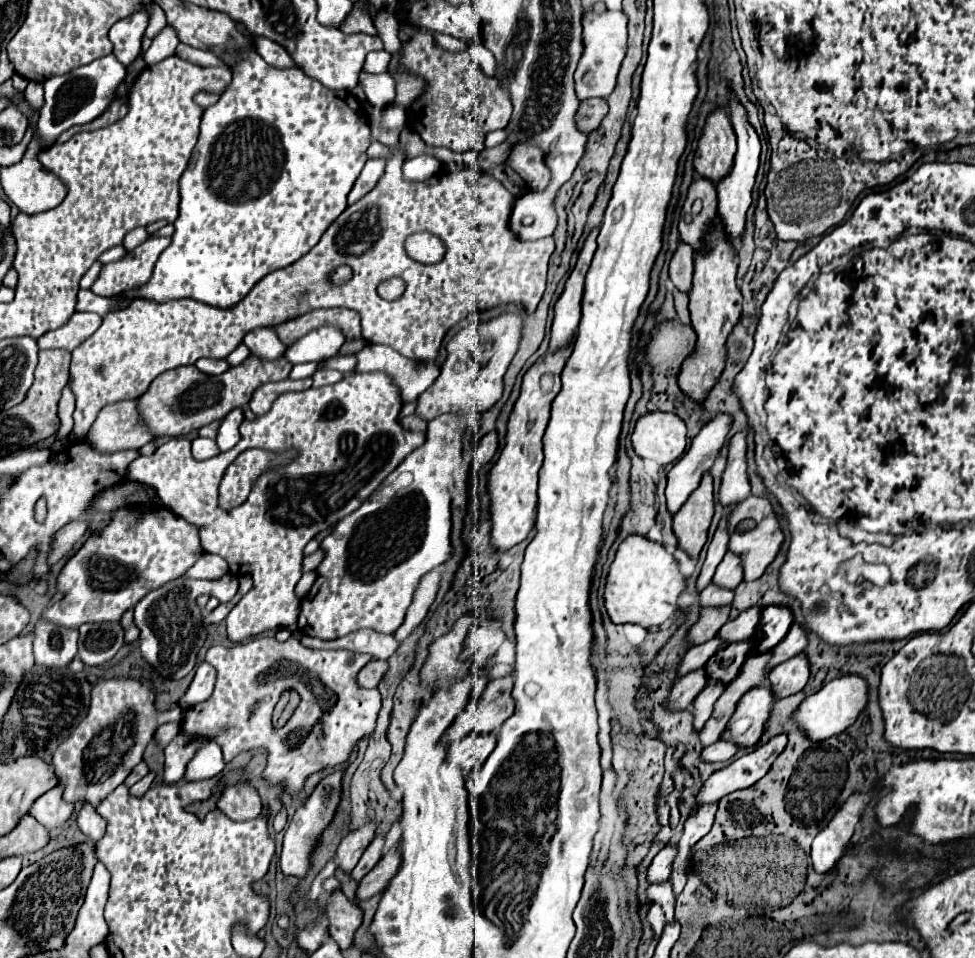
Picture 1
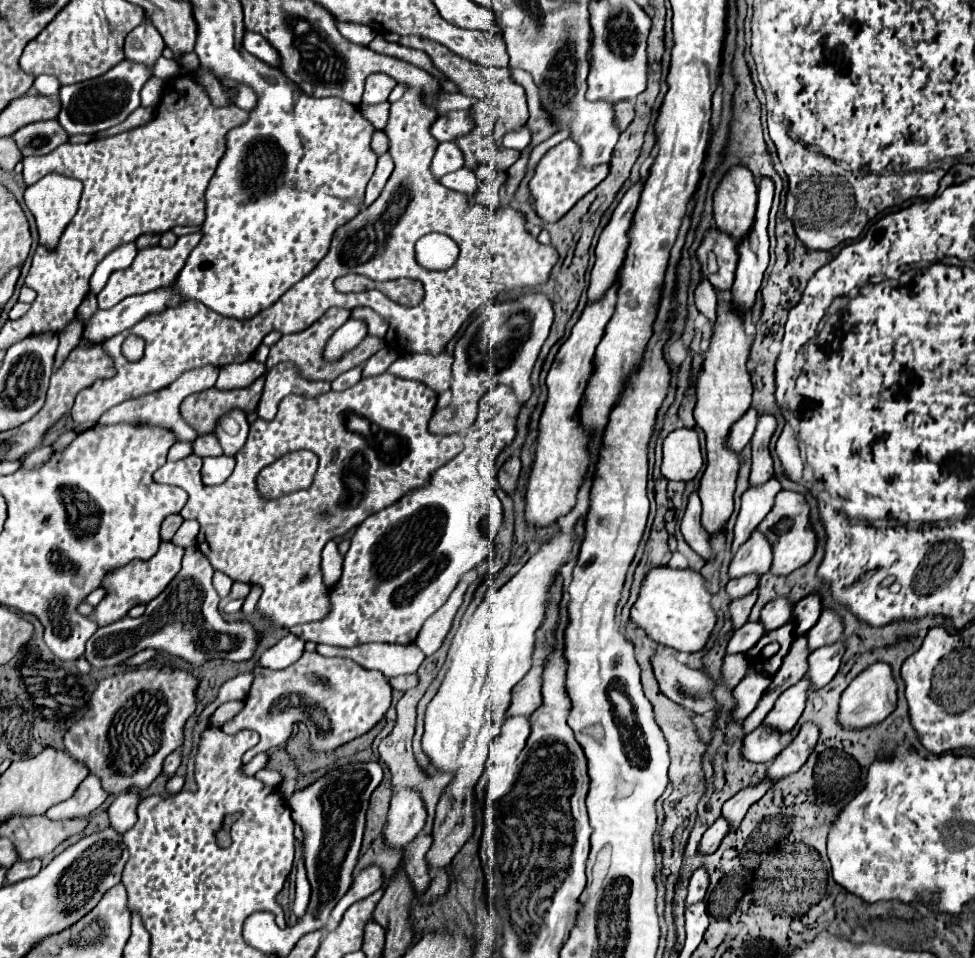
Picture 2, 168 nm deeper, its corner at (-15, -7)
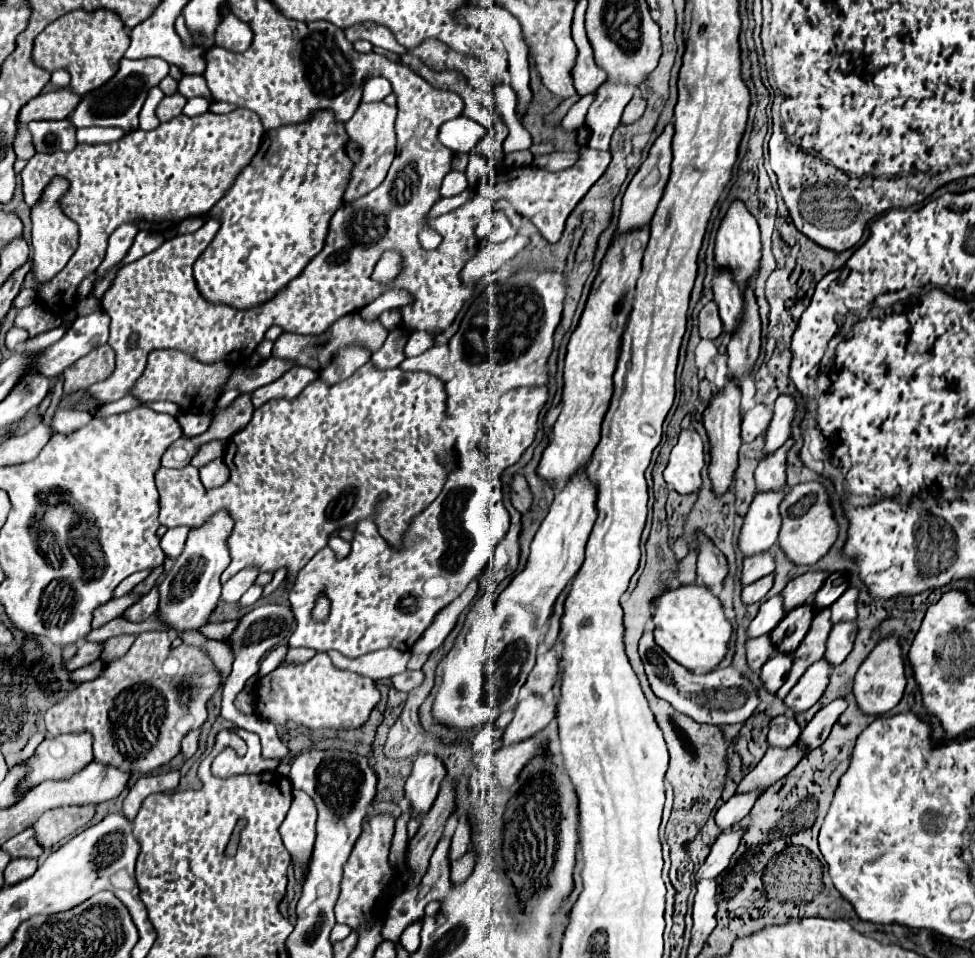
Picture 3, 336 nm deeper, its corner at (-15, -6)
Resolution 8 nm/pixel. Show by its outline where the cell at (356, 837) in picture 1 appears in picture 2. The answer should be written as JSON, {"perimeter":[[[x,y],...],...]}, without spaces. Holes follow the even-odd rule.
{"perimeter":[[[410,788],[396,792],[390,800],[388,822],[382,832],[384,844],[388,848],[402,848],[422,830],[424,820],[426,820],[426,810],[418,792]]]}

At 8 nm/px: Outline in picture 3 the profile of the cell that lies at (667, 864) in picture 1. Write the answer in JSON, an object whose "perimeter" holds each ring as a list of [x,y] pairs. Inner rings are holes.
{"perimeter":[[[748,791],[748,793],[740,793],[734,795],[730,801],[726,801],[718,811],[716,811],[716,823],[720,829],[730,829],[732,825],[740,823],[752,809],[752,805],[756,803],[756,799],[760,797],[760,791]]]}

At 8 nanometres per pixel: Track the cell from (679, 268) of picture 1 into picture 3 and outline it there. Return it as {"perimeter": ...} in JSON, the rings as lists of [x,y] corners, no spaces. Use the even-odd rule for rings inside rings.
{"perimeter":[[[706,303],[700,311],[700,337],[702,339],[716,339],[722,335],[722,321],[718,317],[716,303]]]}

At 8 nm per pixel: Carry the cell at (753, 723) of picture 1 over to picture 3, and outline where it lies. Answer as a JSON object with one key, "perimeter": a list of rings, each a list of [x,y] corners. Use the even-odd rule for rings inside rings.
{"perimeter":[[[826,659],[812,663],[800,677],[800,681],[792,687],[792,691],[786,695],[784,703],[794,711],[810,709],[824,695],[830,683],[830,671],[832,667],[828,665]]]}

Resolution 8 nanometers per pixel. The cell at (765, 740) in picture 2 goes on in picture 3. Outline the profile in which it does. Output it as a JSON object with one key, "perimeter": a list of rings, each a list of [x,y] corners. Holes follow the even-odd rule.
{"perimeter":[[[780,715],[770,723],[768,743],[772,747],[790,747],[798,741],[798,735],[800,735],[800,725],[796,723],[796,719]]]}

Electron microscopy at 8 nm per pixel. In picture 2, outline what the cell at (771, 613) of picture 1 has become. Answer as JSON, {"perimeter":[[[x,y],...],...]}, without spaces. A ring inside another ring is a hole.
{"perimeter":[[[806,596],[804,600],[794,604],[794,634],[796,636],[804,636],[816,622],[820,616],[820,596]]]}

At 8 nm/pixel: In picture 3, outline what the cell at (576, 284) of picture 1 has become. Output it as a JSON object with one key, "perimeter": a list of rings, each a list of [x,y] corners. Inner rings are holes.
{"perimeter":[[[668,123],[662,131],[662,135],[654,141],[646,161],[640,165],[638,173],[632,177],[632,181],[628,183],[628,189],[624,193],[624,199],[622,199],[622,213],[620,213],[620,221],[618,221],[618,233],[622,231],[628,231],[630,227],[636,229],[640,225],[646,225],[650,223],[654,211],[656,211],[656,205],[662,197],[662,191],[664,191],[664,185],[670,177],[670,161],[672,161],[672,149],[670,149],[670,143],[672,143],[672,135],[674,135],[674,123]]]}

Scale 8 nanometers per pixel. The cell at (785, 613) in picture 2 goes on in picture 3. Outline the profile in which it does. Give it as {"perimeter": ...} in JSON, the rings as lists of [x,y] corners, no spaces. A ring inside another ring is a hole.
{"perimeter":[[[808,571],[796,579],[792,579],[784,591],[782,591],[782,597],[784,597],[784,609],[786,611],[792,611],[794,607],[798,605],[804,605],[804,603],[812,603],[814,599],[814,593],[822,587],[824,579],[828,577],[830,573],[826,571]]]}

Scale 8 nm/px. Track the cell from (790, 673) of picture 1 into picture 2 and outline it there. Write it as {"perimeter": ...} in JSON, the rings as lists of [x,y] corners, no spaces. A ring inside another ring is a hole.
{"perimeter":[[[836,642],[832,646],[822,646],[808,656],[808,680],[812,690],[826,686],[840,668],[840,660],[844,654],[844,644]]]}

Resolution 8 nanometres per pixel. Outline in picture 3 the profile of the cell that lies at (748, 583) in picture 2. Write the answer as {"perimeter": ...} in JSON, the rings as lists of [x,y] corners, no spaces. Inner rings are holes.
{"perimeter":[[[770,551],[764,553],[756,553],[744,559],[744,569],[742,569],[742,585],[746,583],[754,583],[754,579],[760,579],[768,573],[774,571],[774,557]]]}

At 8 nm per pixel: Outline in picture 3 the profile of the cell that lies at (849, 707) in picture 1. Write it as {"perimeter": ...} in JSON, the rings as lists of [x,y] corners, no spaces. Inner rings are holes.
{"perimeter":[[[890,635],[888,639],[882,639],[878,647],[870,651],[868,659],[864,659],[864,663],[860,665],[856,673],[856,681],[854,681],[856,703],[868,715],[888,713],[902,699],[904,687],[906,687],[906,673],[904,673],[904,657],[902,657],[900,639],[896,635]]]}

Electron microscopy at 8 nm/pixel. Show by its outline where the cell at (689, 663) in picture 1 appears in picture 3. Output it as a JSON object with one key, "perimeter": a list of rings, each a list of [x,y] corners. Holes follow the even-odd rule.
{"perimeter":[[[774,595],[774,597],[766,599],[766,601],[760,605],[758,615],[754,617],[754,621],[752,621],[750,627],[748,627],[748,637],[754,639],[754,637],[760,637],[760,635],[770,633],[770,631],[782,621],[784,615],[786,615],[786,611],[784,611],[782,595]]]}

